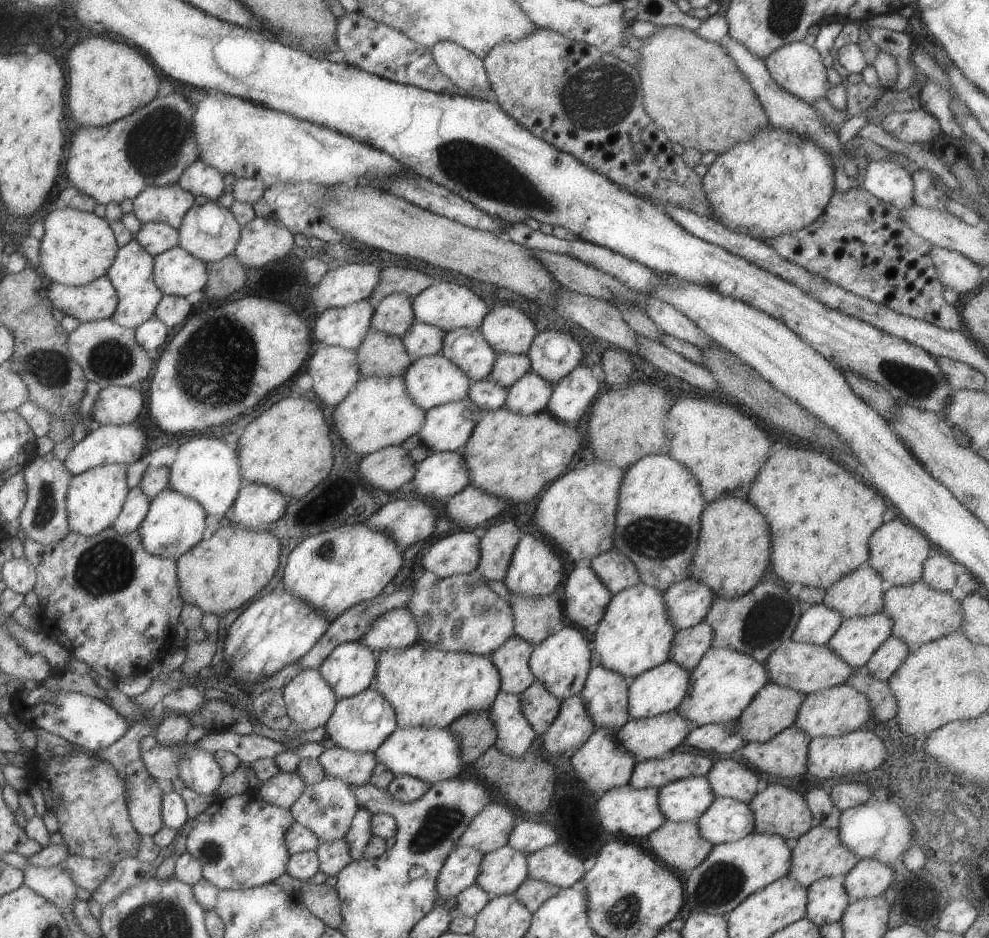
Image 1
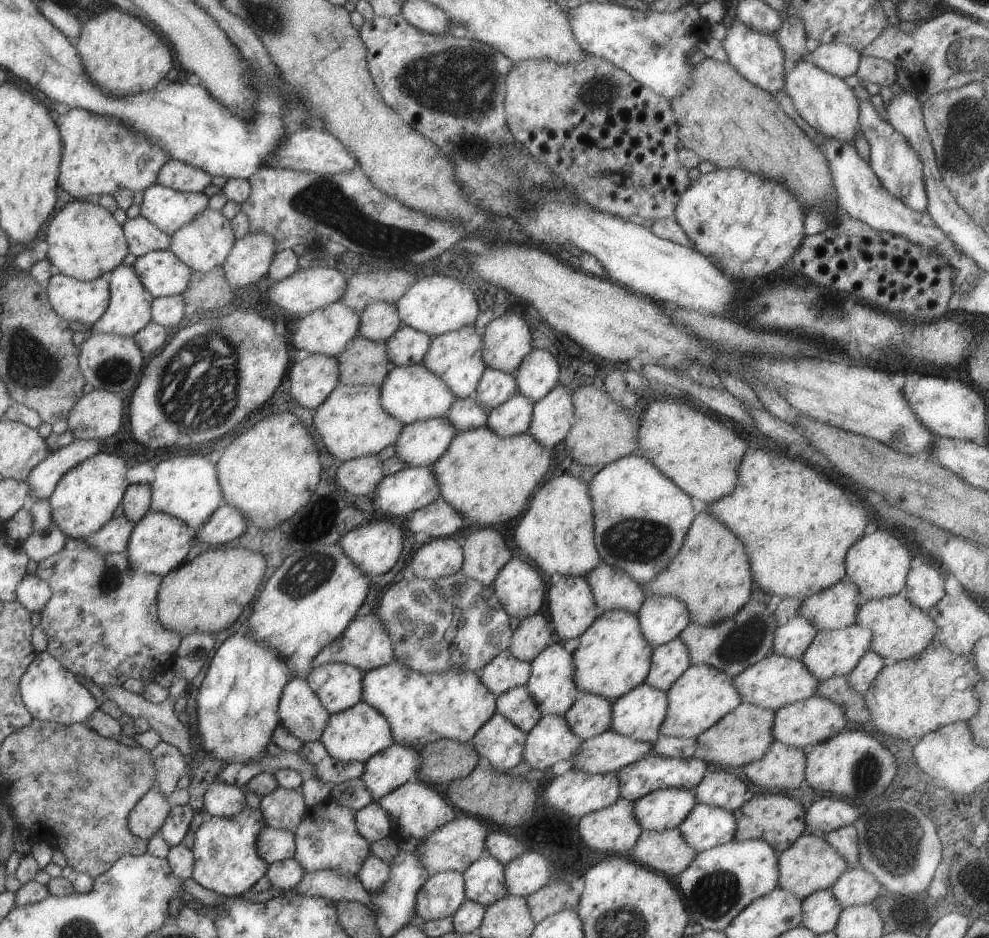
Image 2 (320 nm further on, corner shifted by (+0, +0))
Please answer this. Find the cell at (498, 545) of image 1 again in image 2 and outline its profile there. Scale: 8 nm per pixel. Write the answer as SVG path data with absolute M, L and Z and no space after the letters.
M481 528L467 536L460 572L485 586L492 586L497 572L511 559L511 552L494 528Z

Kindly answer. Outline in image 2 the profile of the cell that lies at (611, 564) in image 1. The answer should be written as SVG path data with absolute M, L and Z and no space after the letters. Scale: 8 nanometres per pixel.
M602 562L585 578L594 604L602 612L620 609L637 615L647 596L629 574Z

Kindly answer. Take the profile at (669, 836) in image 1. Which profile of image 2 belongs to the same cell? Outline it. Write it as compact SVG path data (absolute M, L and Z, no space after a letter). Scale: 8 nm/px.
M678 827L661 831L643 830L629 855L637 864L672 877L683 872L695 856L697 850L683 840Z

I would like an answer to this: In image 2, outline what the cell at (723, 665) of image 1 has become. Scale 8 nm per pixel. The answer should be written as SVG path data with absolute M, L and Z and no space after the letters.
M691 664L666 691L667 710L658 735L665 737L697 738L742 701L733 688L733 676L705 664Z

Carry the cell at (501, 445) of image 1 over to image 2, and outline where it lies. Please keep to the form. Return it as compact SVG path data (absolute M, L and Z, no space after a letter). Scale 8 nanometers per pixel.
M481 426L457 432L443 455L430 466L442 500L471 523L489 527L521 514L527 498L541 485L554 450L541 446L528 433L498 436Z

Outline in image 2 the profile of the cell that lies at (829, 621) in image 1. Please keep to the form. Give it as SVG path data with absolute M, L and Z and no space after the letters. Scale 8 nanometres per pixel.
M798 615L773 632L772 653L800 660L817 634L817 628Z

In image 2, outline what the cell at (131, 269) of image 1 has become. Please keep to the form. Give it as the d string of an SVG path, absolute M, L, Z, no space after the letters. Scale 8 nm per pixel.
M119 264L108 274L109 303L105 313L90 326L95 333L115 334L133 337L141 328L150 321L150 306L154 297L145 291L139 282L133 266Z

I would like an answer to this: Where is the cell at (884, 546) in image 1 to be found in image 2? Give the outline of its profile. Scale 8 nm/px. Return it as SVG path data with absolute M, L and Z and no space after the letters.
M877 529L869 536L863 535L847 550L844 566L847 578L853 580L862 597L874 600L903 592L907 574L914 563L911 562L909 550L897 538Z

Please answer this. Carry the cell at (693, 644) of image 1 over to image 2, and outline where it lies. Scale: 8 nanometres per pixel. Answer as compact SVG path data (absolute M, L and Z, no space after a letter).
M677 636L653 649L651 665L644 682L666 692L690 665L687 648Z

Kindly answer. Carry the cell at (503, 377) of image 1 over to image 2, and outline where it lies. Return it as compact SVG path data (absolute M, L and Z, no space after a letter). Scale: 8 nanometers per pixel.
M486 367L474 391L473 399L488 412L517 393L513 373Z

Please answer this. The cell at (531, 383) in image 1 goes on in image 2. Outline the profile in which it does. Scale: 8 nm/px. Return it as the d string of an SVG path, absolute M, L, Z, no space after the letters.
M519 392L507 398L488 412L486 426L498 436L514 436L529 428L532 418L533 402Z

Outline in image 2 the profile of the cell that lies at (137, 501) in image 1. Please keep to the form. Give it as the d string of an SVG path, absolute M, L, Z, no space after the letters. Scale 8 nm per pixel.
M120 515L118 518L110 519L100 530L93 532L85 540L89 544L89 548L93 548L101 554L123 552L127 548L133 526L131 520Z

